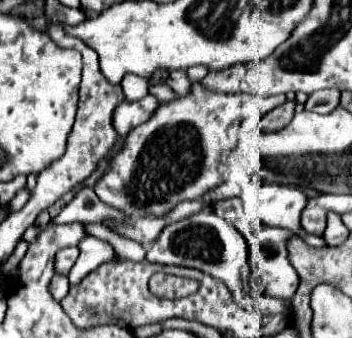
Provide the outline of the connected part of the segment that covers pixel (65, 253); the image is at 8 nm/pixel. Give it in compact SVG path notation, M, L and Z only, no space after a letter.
M67 247L67 249L59 251L55 255L55 273L67 277L69 271L71 271L71 267L73 267L73 263L75 263L75 259L77 259L77 255L79 255L77 247Z

